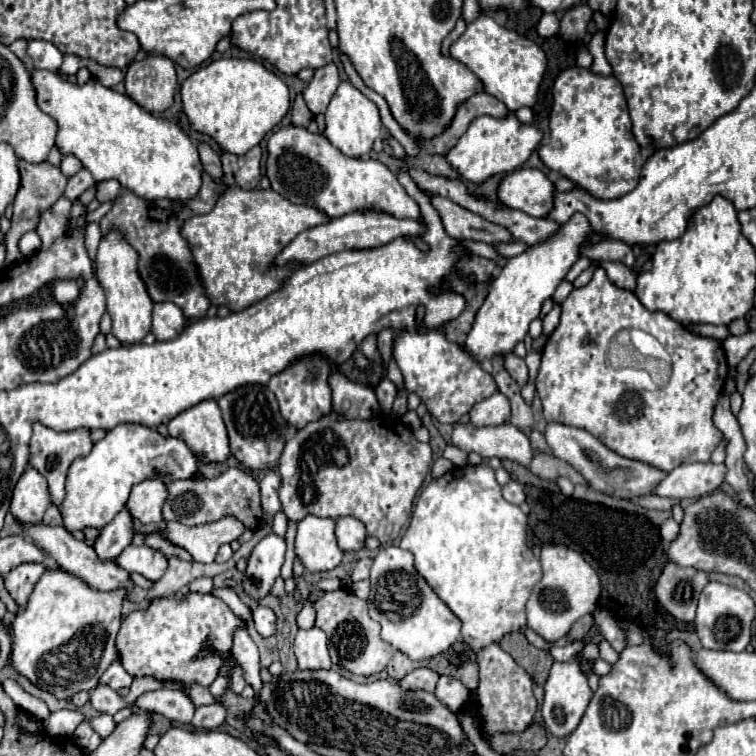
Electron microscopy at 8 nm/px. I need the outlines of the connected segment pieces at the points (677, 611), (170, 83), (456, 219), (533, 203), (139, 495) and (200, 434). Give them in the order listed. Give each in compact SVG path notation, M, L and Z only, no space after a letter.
M666 564L654 588L660 604L680 622L692 622L696 616L698 596L708 584L708 574L694 568Z
M158 54L132 62L124 76L126 94L148 112L164 112L174 102L176 70L168 58Z
M424 192L424 194L430 198L430 204L438 210L442 226L444 226L444 230L450 238L482 240L486 244L498 244L498 242L508 242L510 240L510 232L504 226L492 224L492 222L484 220L482 216L450 202L448 198L428 194L428 192Z
M520 168L504 176L498 196L512 210L522 210L534 218L546 218L554 208L556 188L550 178L536 168Z
M148 478L148 480L140 482L138 486L134 486L128 506L136 520L140 520L144 524L158 524L158 522L162 522L162 506L164 506L166 498L168 498L166 484L158 478L154 478L154 480Z
M204 400L168 422L168 432L188 444L200 464L226 462L230 456L228 434L216 400Z

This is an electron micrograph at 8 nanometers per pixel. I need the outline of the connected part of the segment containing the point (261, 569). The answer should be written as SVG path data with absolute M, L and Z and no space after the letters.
M268 534L254 546L244 578L246 594L250 594L254 600L260 600L272 590L274 580L280 576L284 554L286 540L278 534Z

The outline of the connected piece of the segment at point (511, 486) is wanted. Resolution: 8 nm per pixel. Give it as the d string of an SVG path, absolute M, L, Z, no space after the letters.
M510 480L504 488L502 488L502 494L504 494L504 500L508 500L510 504L522 504L524 502L524 488L520 482L516 480Z

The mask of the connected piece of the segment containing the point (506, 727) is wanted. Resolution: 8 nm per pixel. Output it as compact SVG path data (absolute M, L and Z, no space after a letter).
M490 644L478 650L478 666L480 666L480 684L472 696L472 702L476 702L476 706L472 706L470 710L484 722L484 730L488 734L522 732L532 722L532 716L536 712L532 678L498 644Z

